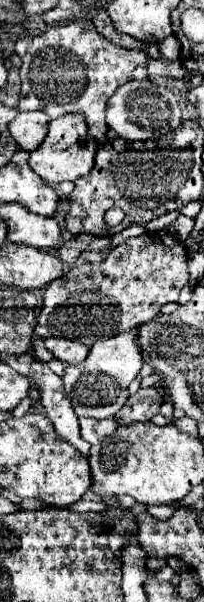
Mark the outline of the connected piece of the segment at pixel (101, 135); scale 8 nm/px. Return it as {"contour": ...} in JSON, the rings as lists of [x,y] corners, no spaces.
{"contour":[[[76,19],[66,25],[54,25],[36,37],[22,37],[16,41],[16,53],[22,57],[20,77],[20,111],[42,109],[50,119],[64,113],[82,113],[86,117],[90,135],[106,141],[106,101],[118,85],[132,79],[132,71],[138,65],[146,65],[150,77],[174,77],[188,75],[180,61],[166,63],[162,59],[148,59],[144,51],[128,51],[106,41],[92,25],[90,19]]]}

